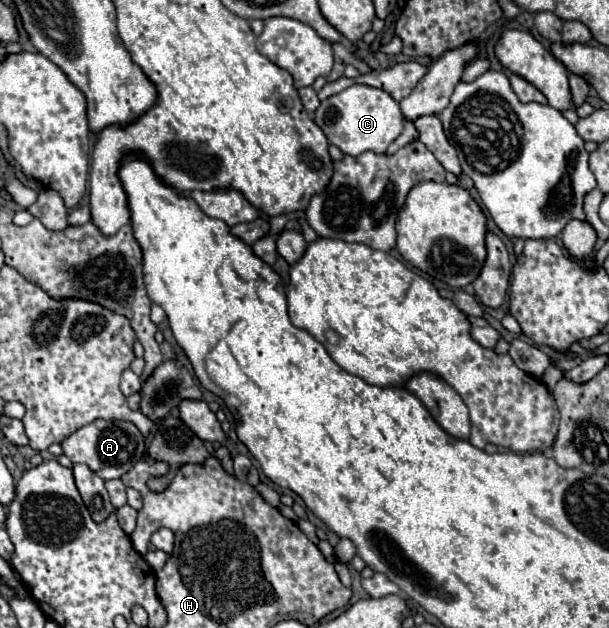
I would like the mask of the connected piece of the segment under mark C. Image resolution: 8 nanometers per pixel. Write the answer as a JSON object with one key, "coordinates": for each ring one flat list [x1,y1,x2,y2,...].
{"coordinates":[[351,85,345,91,321,101,313,119,327,135,329,143,337,145,347,155,361,155,365,151,385,153,387,147,401,135,405,123,399,103,383,89,369,85]]}

